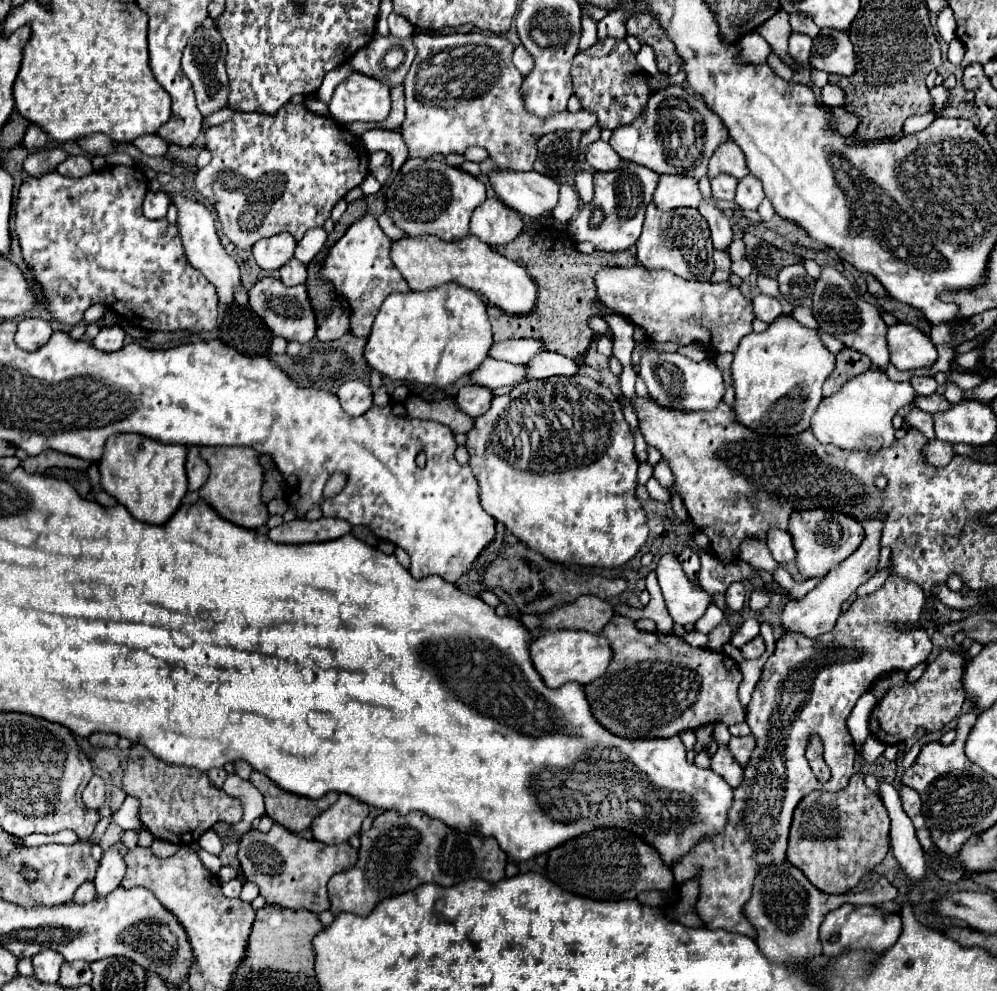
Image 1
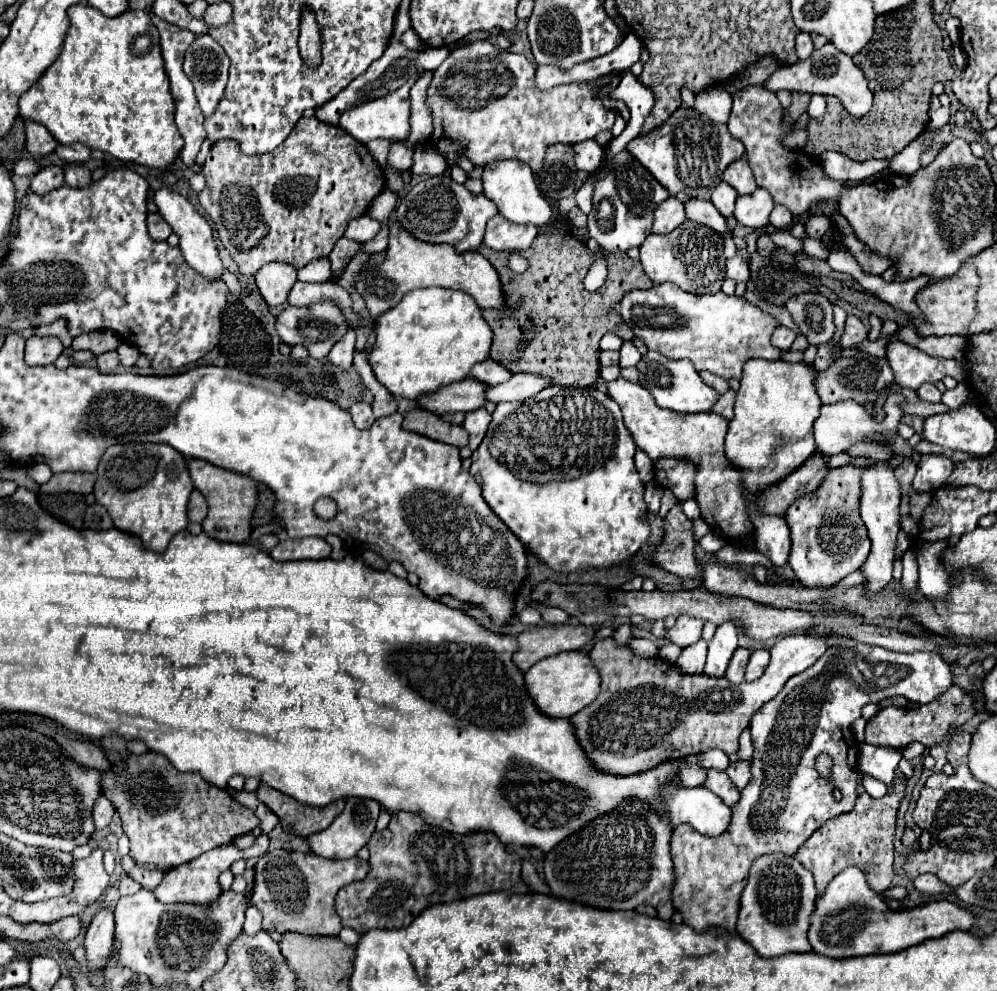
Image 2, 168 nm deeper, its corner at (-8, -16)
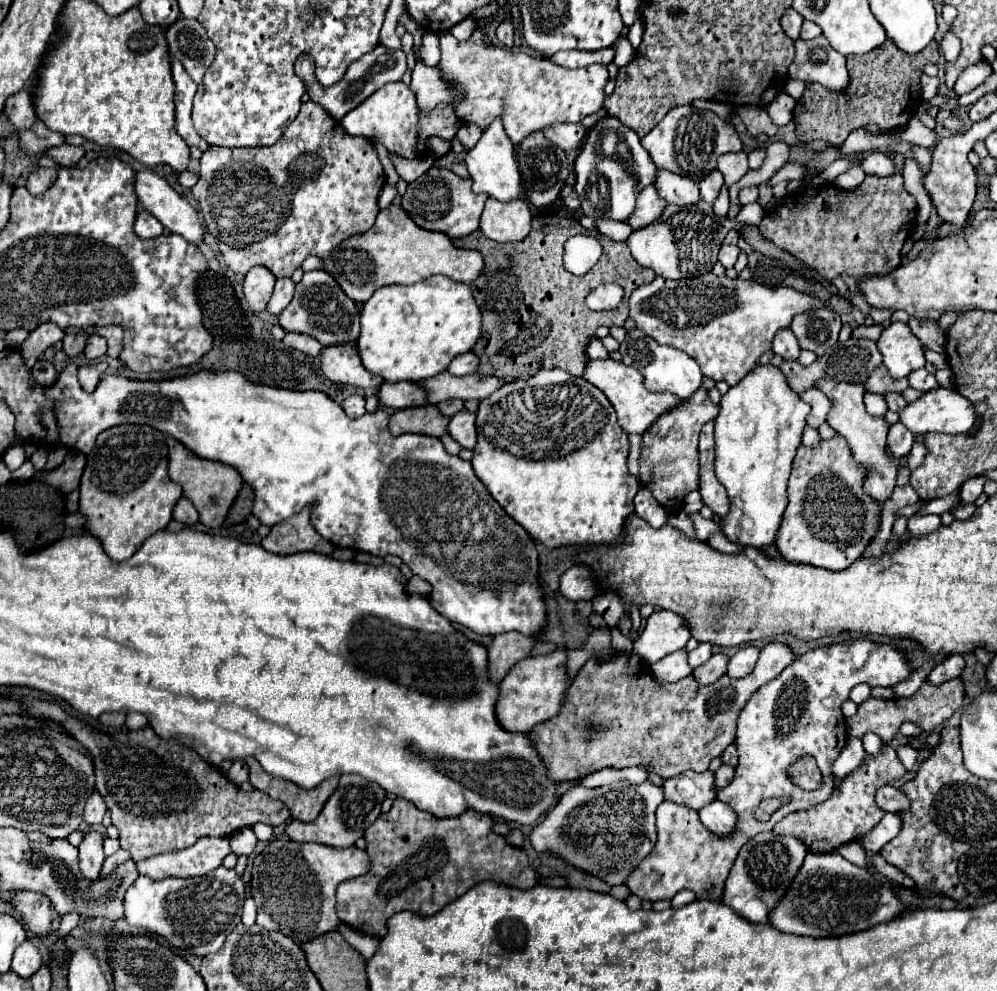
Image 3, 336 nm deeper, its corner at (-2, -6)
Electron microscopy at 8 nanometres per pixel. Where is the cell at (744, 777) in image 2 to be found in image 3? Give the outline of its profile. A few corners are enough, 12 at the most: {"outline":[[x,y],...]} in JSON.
{"outline":[[720,766],[714,774],[716,786],[726,788],[732,782],[734,768]]}

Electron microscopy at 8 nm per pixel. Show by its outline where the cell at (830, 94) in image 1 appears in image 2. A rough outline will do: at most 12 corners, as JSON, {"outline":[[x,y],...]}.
{"outline":[[814,94],[808,106],[812,118],[820,118],[826,108],[822,94]]}

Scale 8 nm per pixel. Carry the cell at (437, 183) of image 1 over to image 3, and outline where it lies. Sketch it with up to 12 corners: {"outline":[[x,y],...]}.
{"outline":[[432,168],[402,196],[422,228],[462,238],[478,230],[486,194]]}

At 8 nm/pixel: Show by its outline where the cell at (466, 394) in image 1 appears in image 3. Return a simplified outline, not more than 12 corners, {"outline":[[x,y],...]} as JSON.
{"outline":[[476,414],[452,416],[448,434],[462,448],[476,446]]}

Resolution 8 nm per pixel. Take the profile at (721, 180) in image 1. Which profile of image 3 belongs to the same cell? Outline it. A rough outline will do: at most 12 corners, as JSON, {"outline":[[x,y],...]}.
{"outline":[[712,170],[698,182],[702,200],[714,204],[722,174]]}

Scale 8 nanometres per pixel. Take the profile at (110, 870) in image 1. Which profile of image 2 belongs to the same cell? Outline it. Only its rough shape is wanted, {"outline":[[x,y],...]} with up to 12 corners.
{"outline":[[102,908],[86,930],[90,970],[104,970],[114,940],[114,912]]}

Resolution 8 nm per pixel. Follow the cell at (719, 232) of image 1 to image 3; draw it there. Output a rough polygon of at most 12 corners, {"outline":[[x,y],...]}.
{"outline":[[658,168],[652,184],[678,206],[702,200],[698,184]]}

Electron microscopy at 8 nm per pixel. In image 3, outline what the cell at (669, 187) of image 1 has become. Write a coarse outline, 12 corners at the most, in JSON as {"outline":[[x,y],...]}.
{"outline":[[654,186],[636,198],[634,214],[626,220],[632,230],[644,228],[664,212]]}

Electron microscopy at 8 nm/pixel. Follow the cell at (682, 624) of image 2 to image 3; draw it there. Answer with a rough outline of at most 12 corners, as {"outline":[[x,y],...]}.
{"outline":[[654,610],[634,654],[654,664],[690,640],[684,618]]}

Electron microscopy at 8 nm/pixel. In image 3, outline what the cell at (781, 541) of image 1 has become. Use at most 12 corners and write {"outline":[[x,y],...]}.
{"outline":[[780,368],[722,396],[714,468],[730,542],[766,548],[810,406]]}

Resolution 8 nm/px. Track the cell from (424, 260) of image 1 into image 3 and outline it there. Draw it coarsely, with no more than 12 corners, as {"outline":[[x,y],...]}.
{"outline":[[400,206],[322,264],[354,302],[434,274],[472,284],[476,250]]}

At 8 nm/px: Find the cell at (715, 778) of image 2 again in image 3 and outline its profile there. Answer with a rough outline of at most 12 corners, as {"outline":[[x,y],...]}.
{"outline":[[712,772],[664,780],[664,796],[700,810],[716,800]]}

